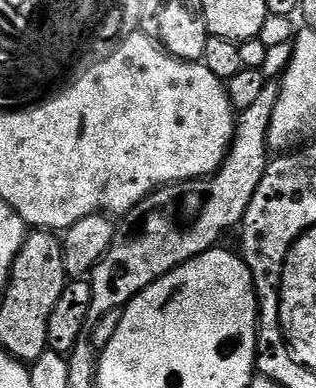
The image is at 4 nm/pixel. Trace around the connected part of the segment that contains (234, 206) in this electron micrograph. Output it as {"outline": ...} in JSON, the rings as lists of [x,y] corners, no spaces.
{"outline":[[[264,84],[259,98],[238,114],[231,148],[227,150],[227,157],[216,173],[193,181],[178,181],[175,185],[162,186],[131,210],[129,214],[131,230],[128,231],[127,238],[124,241],[123,238],[116,240],[115,244],[111,246],[111,250],[95,264],[95,268],[89,274],[93,291],[92,318],[98,319],[115,313],[120,307],[125,307],[138,293],[148,289],[152,283],[164,277],[166,273],[171,273],[176,267],[201,255],[207,249],[216,248],[222,242],[219,240],[222,239],[223,233],[229,232],[234,225],[236,228],[242,222],[245,211],[267,170],[269,125],[273,119],[273,111],[277,107],[278,98],[279,85]]]}

